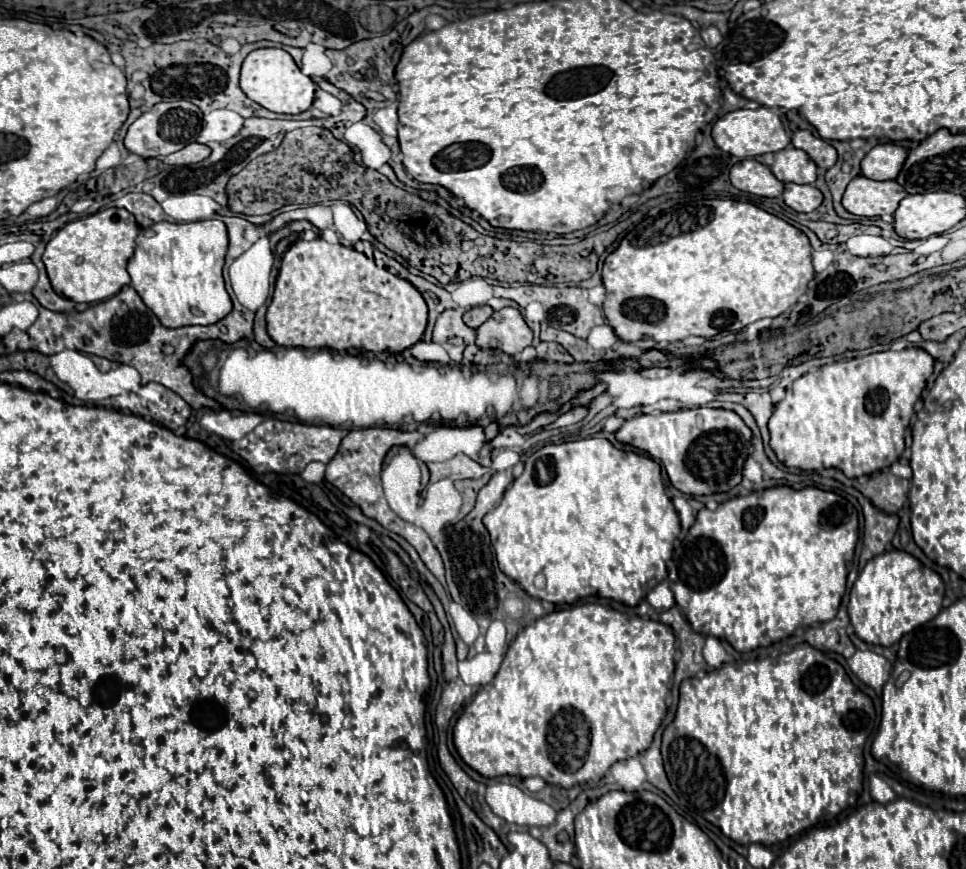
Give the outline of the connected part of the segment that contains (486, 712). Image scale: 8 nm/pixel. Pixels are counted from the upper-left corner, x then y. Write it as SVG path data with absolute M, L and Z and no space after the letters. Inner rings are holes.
M586 602L586 604L550 612L546 616L534 620L522 632L518 632L516 640L510 644L510 648L504 656L504 662L502 662L498 674L494 676L494 680L490 684L482 686L474 694L470 704L464 706L460 718L454 726L454 746L456 746L458 754L462 756L462 760L470 768L474 768L478 774L482 774L484 778L496 778L496 776L506 776L506 774L520 776L520 778L540 776L548 784L558 784L562 788L572 788L574 784L582 784L588 780L598 782L616 760L632 758L638 752L642 752L644 748L648 748L654 732L662 724L662 718L666 714L666 696L668 696L670 680L674 674L674 654L676 654L674 642L676 642L676 638L668 624L662 624L656 620L646 620L640 616L628 616L614 608L606 608L606 606L594 604L594 602Z

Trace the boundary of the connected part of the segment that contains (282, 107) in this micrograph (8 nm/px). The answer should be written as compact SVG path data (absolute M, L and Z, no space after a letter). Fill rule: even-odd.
M282 48L252 50L242 64L240 88L250 100L278 114L300 114L308 110L314 102L314 92L316 92L316 84L300 72L292 56Z

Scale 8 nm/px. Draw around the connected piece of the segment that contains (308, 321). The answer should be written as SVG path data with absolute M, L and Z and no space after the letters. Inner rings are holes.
M320 236L310 242L298 240L284 252L274 296L265 316L268 334L280 346L330 348L338 352L344 352L348 348L370 352L402 352L422 338L426 318L426 302L408 280L386 270L384 265L377 265L374 258L366 258L365 254L356 252L355 248L330 244Z

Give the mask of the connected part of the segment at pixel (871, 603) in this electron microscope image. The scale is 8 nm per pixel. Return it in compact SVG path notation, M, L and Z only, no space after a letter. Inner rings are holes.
M890 550L866 562L858 574L848 604L854 632L868 644L892 646L916 626L932 620L942 610L944 582L938 572L922 566L918 558L904 550Z

